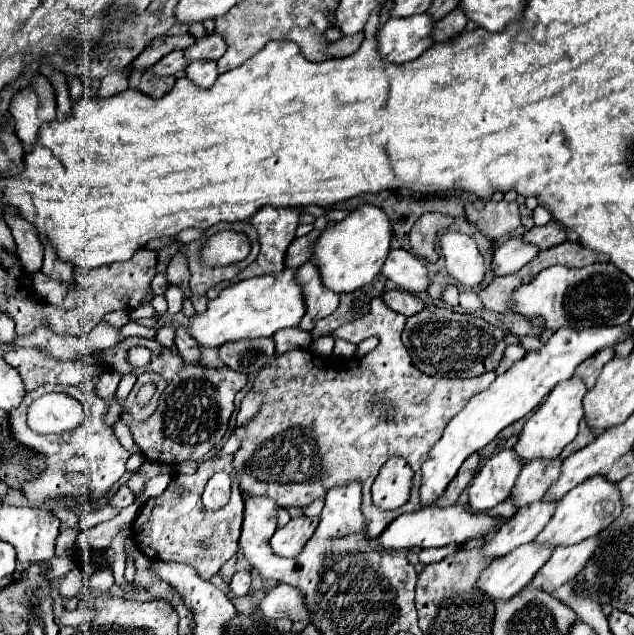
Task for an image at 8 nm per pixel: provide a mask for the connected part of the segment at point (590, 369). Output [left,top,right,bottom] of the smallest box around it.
[575,347,615,389]

